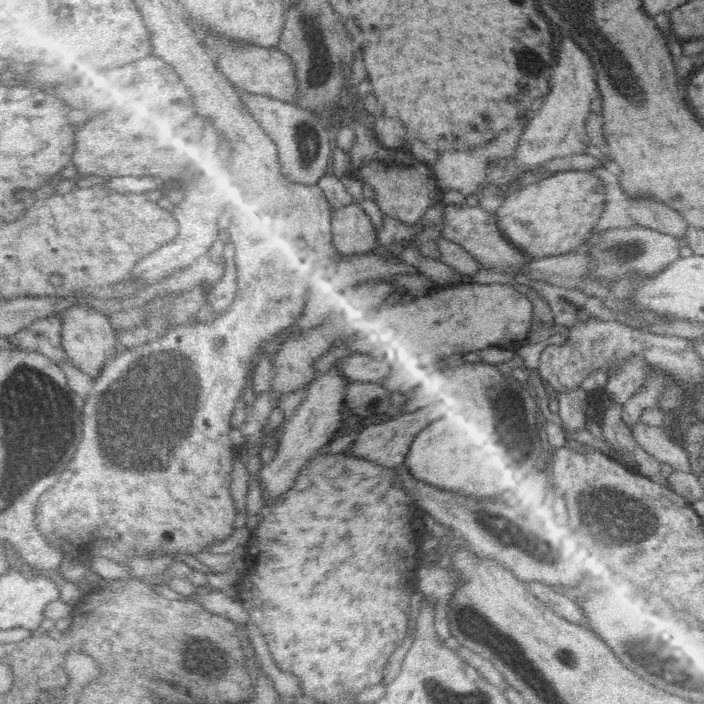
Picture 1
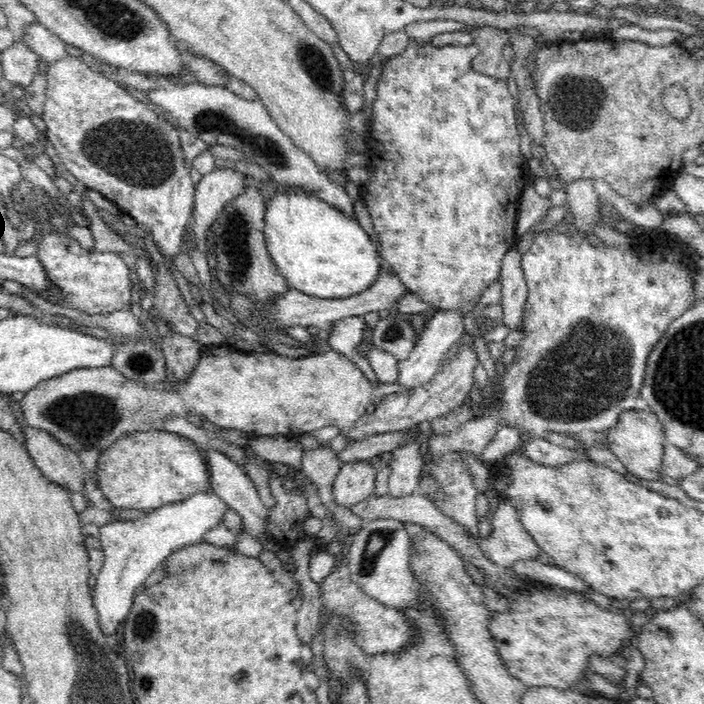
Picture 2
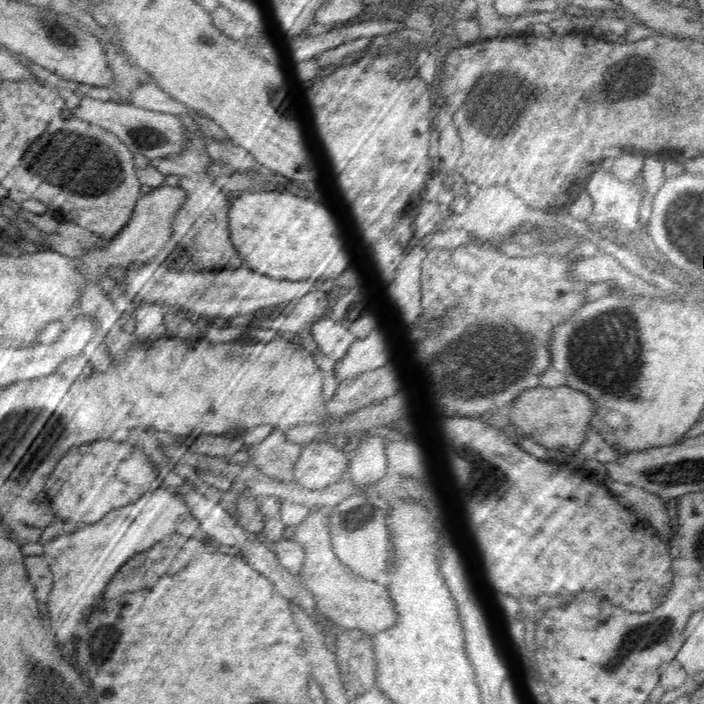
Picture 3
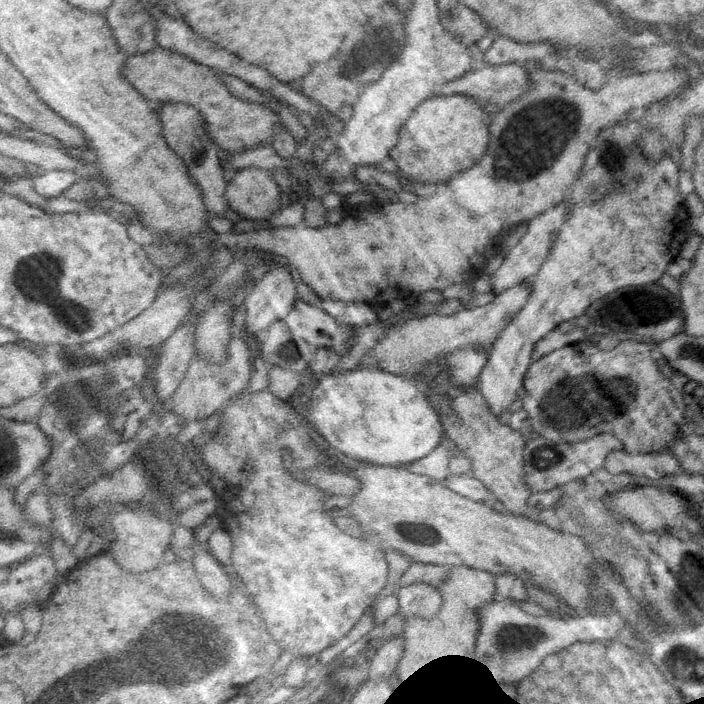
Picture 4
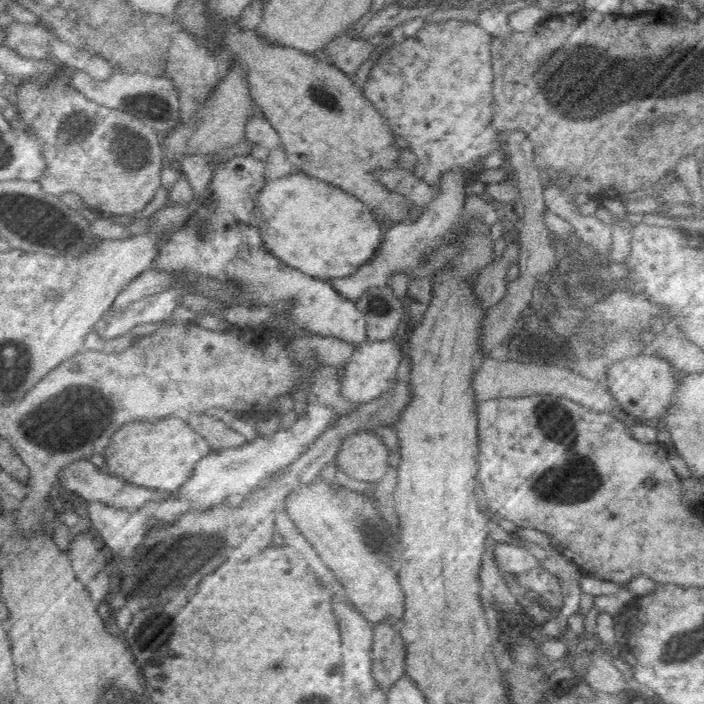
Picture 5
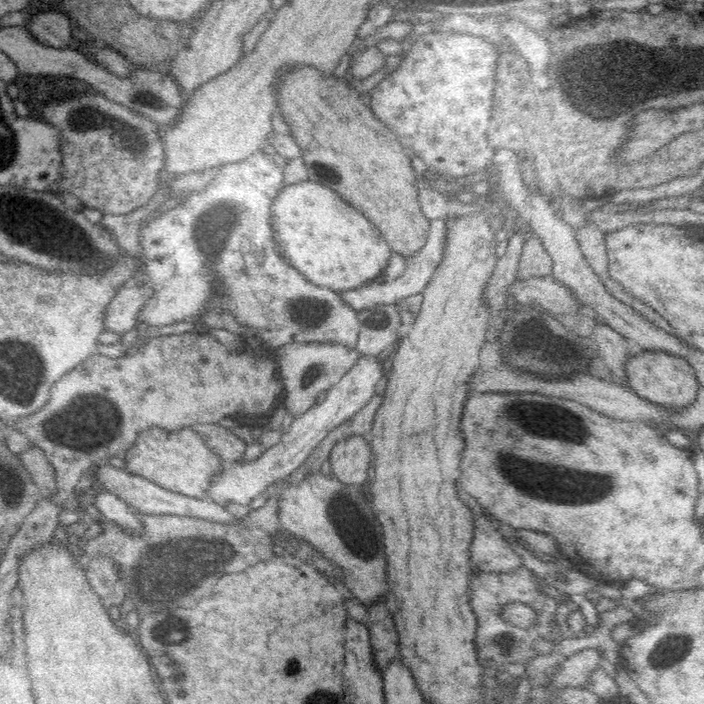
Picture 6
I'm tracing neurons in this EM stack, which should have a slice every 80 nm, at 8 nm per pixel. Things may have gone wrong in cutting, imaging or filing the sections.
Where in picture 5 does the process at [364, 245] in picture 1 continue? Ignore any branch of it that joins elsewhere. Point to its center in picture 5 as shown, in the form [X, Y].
[364, 456]

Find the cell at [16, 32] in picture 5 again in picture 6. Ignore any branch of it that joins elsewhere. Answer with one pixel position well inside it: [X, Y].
[55, 29]

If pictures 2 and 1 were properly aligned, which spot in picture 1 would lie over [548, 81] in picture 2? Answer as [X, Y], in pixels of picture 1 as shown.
[232, 677]

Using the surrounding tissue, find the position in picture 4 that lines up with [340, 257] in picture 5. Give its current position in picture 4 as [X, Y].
[336, 393]

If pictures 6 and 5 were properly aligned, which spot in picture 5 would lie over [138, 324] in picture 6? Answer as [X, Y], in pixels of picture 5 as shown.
[137, 318]

